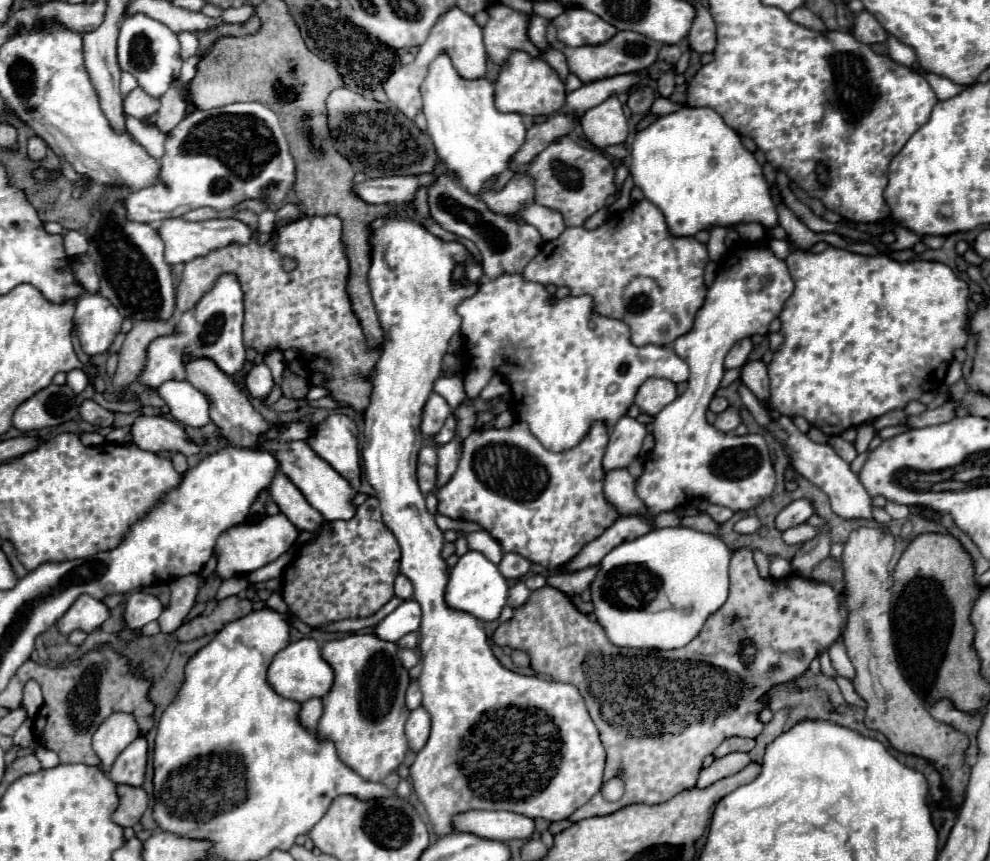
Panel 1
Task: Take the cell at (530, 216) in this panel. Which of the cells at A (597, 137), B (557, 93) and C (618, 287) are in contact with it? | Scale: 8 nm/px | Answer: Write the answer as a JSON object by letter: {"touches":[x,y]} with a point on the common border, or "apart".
{"A":"apart","B":"apart","C":{"touches":[556,237]}}

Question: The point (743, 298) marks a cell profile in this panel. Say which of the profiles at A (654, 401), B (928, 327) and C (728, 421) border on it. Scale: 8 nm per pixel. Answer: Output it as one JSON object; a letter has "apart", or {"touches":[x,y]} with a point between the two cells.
{"A":{"touches":[667,404]},"B":{"touches":[794,286]},"C":{"touches":[721,431]}}

